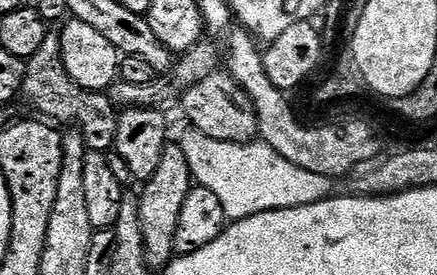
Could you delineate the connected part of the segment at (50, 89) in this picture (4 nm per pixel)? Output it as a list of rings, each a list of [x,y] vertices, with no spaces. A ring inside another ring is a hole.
[[[47,39],[44,47],[40,47],[40,51],[36,51],[36,55],[32,55],[26,61],[26,78],[22,84],[22,93],[43,113],[43,118],[54,123],[67,121],[70,127],[77,127],[86,140],[87,150],[114,149],[119,118],[115,105],[110,102],[105,92],[80,87],[70,78],[65,66],[62,65],[61,48],[53,40]]]

